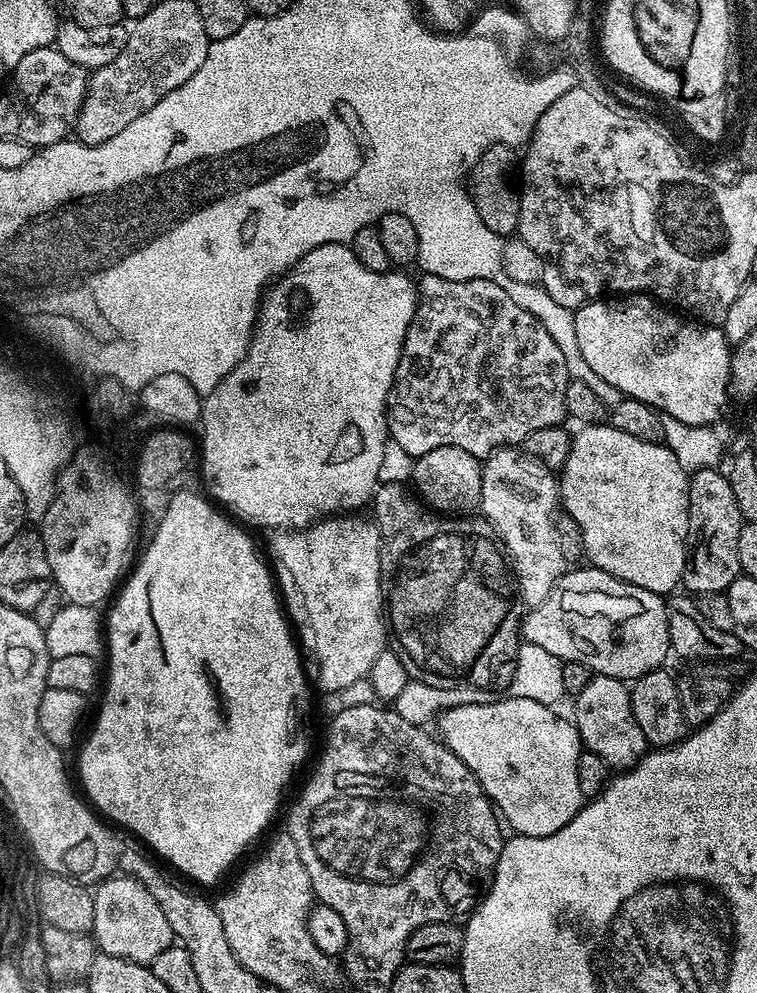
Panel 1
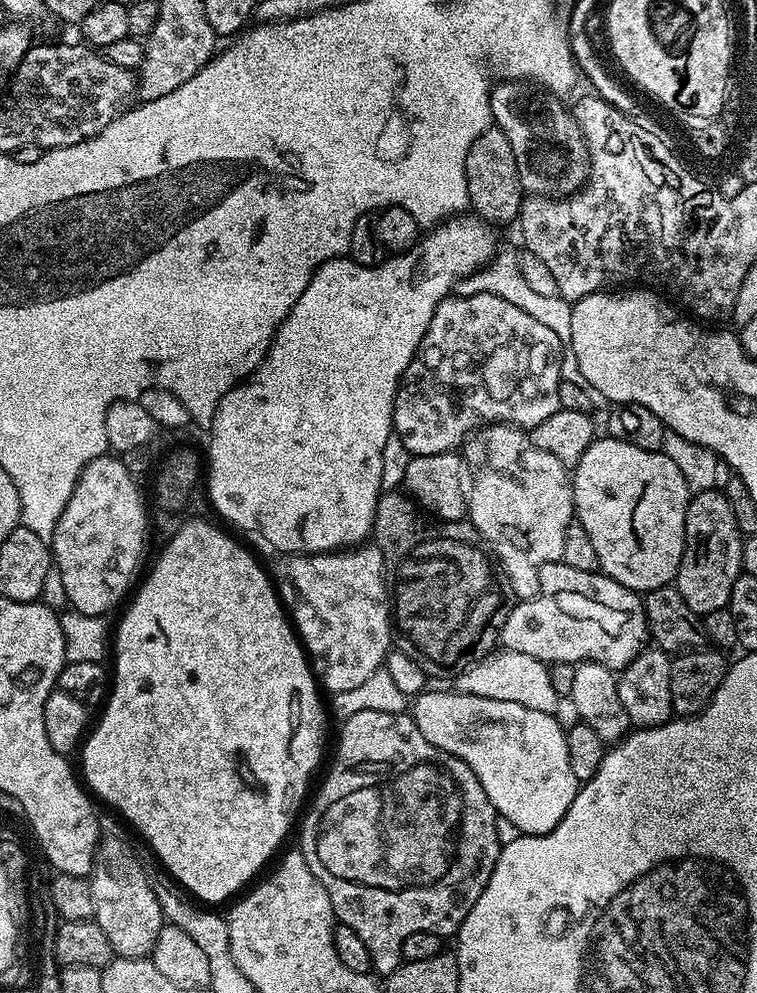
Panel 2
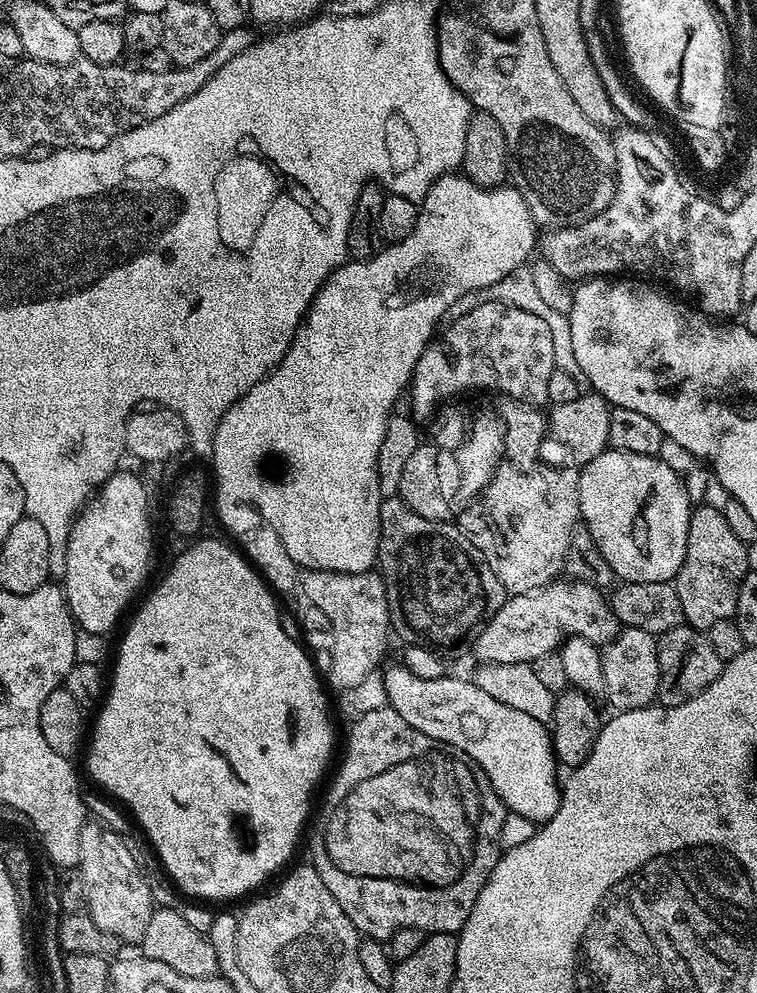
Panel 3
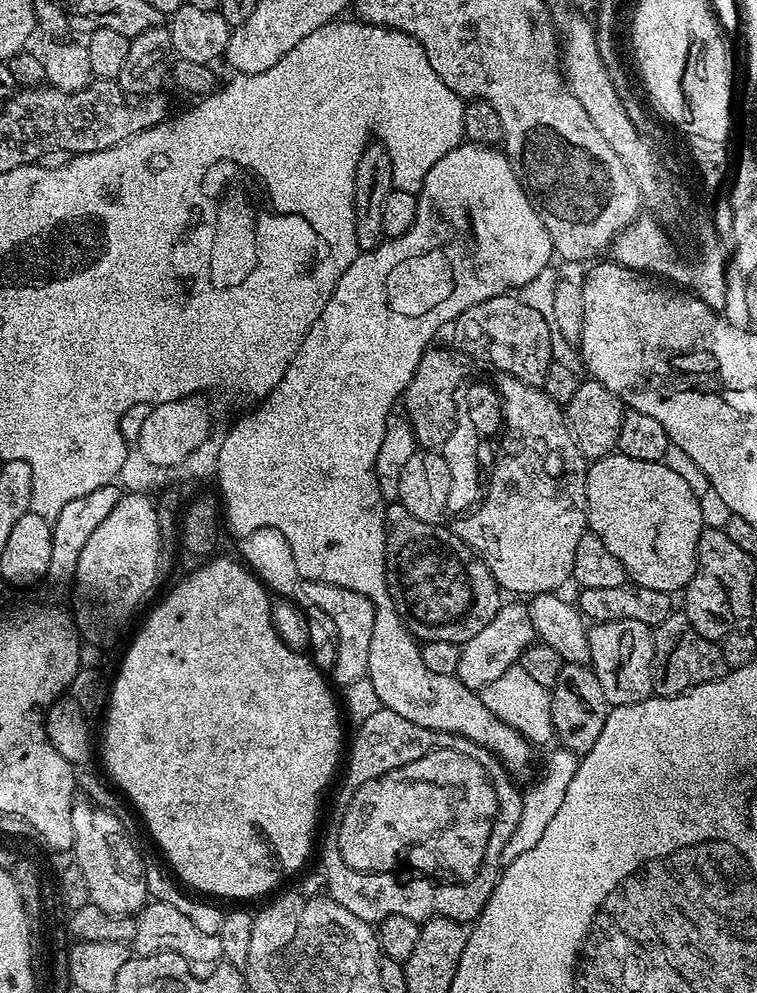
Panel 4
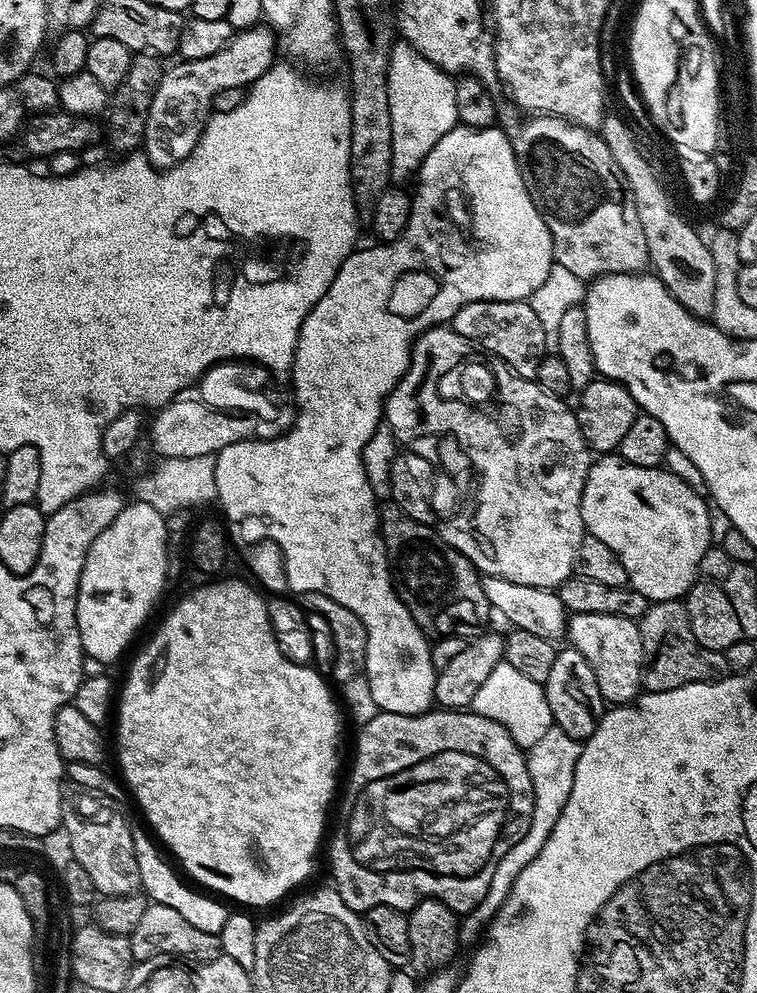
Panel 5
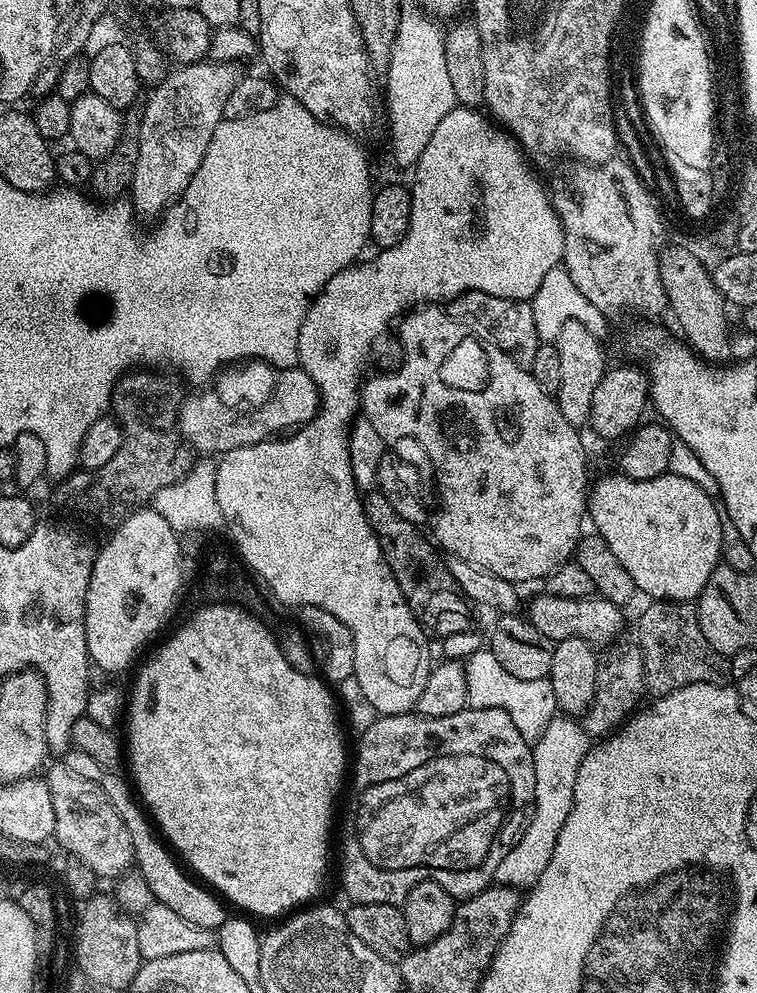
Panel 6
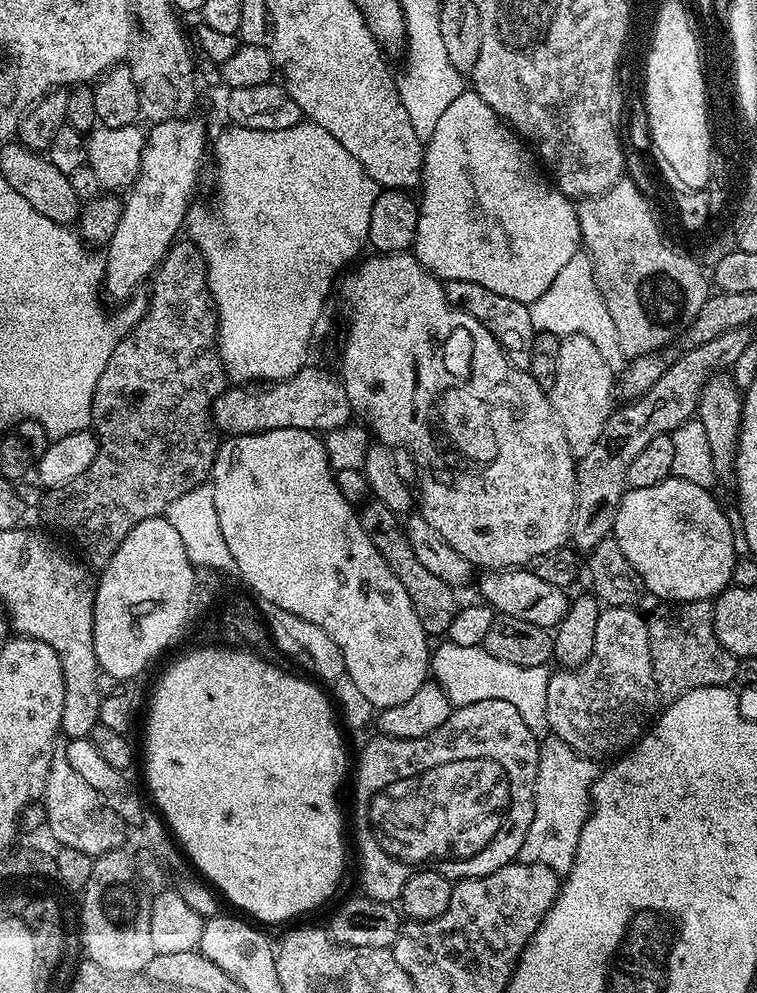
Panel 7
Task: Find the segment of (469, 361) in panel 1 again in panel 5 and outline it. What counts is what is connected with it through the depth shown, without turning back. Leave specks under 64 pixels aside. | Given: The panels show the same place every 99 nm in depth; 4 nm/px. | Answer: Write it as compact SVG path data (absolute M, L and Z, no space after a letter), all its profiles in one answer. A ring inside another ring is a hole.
M487 300L464 304L458 314L452 316L450 327L462 334L462 338L471 340L477 348L485 348L490 354L502 358L505 365L509 369L512 367L520 378L535 377L540 361L546 355L544 347L550 344L550 338L542 330L542 322L538 322L538 314L534 314L528 300Z

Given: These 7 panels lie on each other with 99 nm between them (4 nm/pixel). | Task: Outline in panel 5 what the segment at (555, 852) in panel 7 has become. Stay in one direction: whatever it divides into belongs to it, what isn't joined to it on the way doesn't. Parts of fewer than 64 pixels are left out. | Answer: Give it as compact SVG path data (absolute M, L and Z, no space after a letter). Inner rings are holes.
M554 726L542 734L542 738L527 751L527 768L531 788L534 790L534 811L531 815L530 826L524 831L522 838L506 854L500 856L499 862L495 864L494 875L490 878L490 888L486 890L486 897L482 898L482 902L474 910L461 917L459 938L462 942L468 942L468 940L478 942L483 939L488 925L492 923L502 903L509 896L522 870L541 853L546 838L554 828L554 823L558 822L562 808L569 801L570 790L573 789L574 784L574 770L577 768L582 748L581 741L570 738L564 730Z

